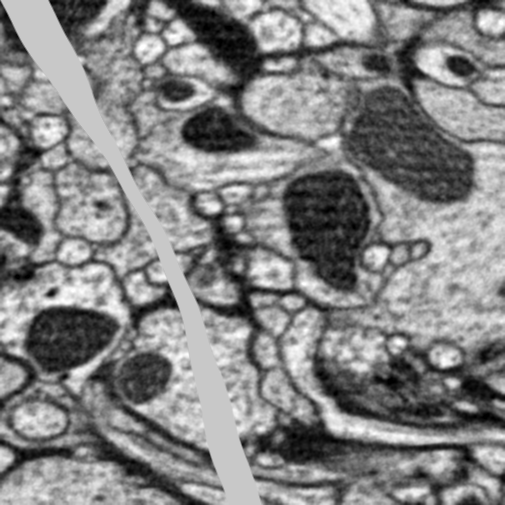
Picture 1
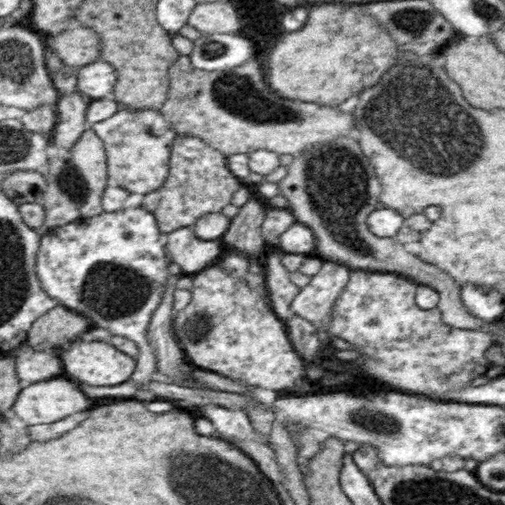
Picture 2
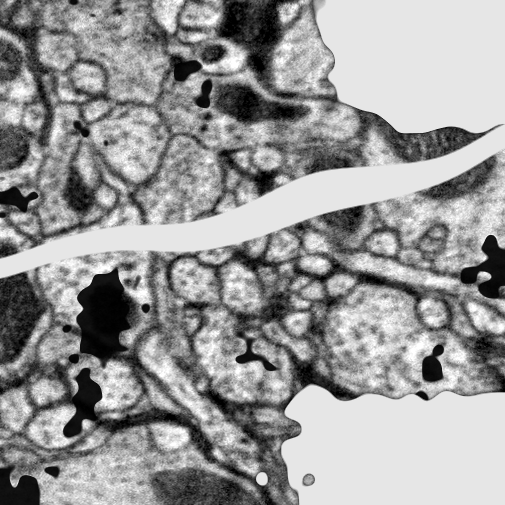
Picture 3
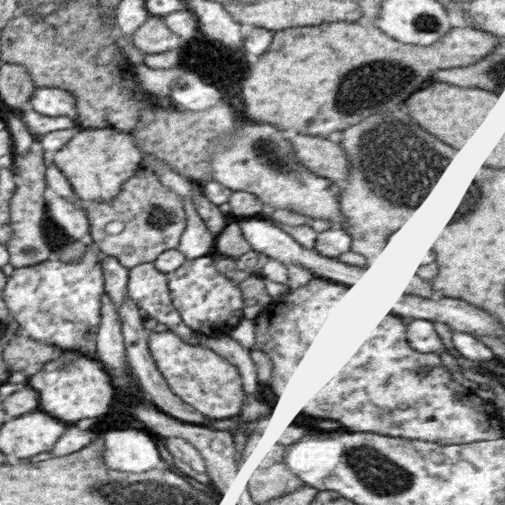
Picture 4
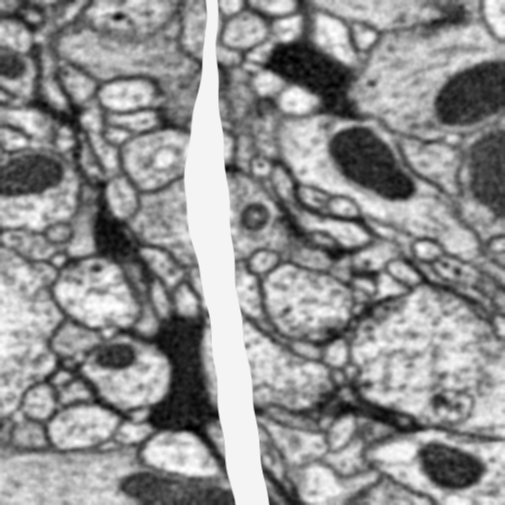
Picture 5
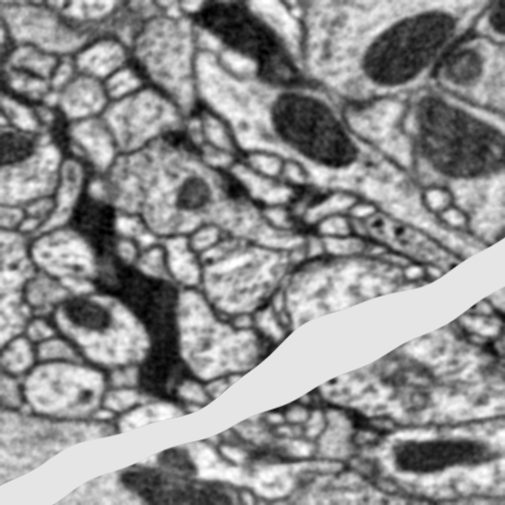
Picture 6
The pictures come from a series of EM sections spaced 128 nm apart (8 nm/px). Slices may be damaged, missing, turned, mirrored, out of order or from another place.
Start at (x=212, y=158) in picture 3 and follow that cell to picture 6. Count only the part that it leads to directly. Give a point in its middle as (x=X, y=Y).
(x=171, y=188)

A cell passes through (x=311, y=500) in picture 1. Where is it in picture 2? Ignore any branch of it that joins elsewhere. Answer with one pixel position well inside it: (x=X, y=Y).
(x=233, y=424)

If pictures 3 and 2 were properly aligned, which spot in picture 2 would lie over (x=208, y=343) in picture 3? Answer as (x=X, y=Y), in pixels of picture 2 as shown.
(x=204, y=320)

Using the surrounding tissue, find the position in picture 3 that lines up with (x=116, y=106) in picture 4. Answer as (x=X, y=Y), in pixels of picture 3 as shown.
(x=151, y=77)

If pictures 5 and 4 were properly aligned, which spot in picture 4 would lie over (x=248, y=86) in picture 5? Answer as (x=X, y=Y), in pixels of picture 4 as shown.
(x=156, y=88)

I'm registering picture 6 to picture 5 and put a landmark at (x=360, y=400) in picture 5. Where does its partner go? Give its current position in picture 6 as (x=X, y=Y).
(x=323, y=403)

